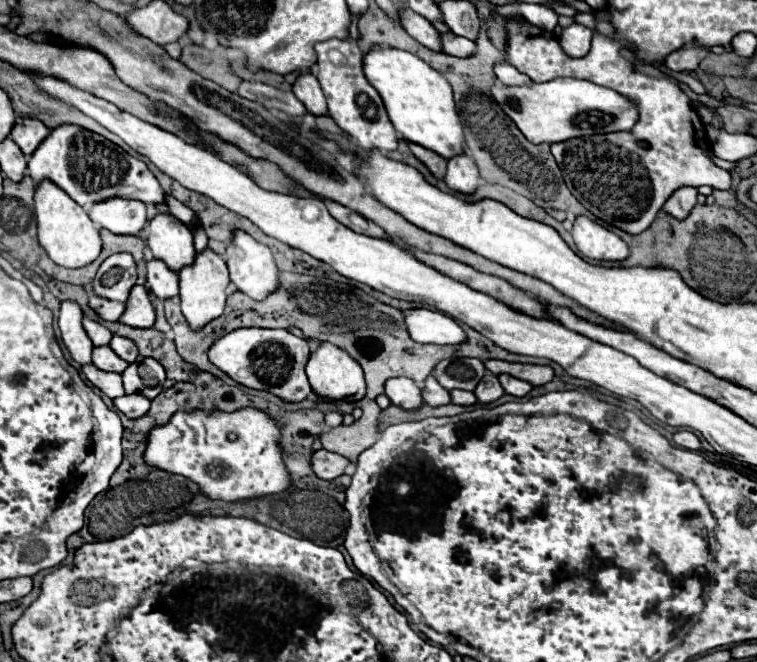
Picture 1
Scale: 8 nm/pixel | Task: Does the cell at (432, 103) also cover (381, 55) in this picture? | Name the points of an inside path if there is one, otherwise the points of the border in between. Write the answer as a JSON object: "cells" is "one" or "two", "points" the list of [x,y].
{"cells":"one","points":[[425,93]]}

